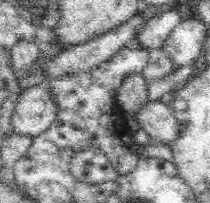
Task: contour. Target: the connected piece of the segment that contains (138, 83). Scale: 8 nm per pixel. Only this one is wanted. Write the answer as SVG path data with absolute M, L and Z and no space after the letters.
M133 75L125 79L119 88L117 97L118 106L123 112L125 123L130 133L142 128L140 126L140 108L146 108L150 104L148 85L142 75Z

